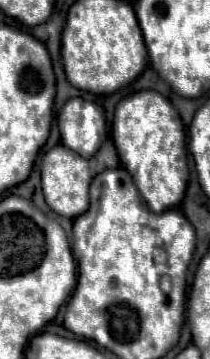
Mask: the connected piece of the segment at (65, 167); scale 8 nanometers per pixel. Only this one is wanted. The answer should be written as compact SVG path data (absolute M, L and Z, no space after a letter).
M56 144L52 150L46 152L42 162L42 192L46 198L46 204L60 216L76 218L90 206L88 200L88 186L90 186L92 174L88 168L88 160L78 156L76 152L70 152L66 146Z

